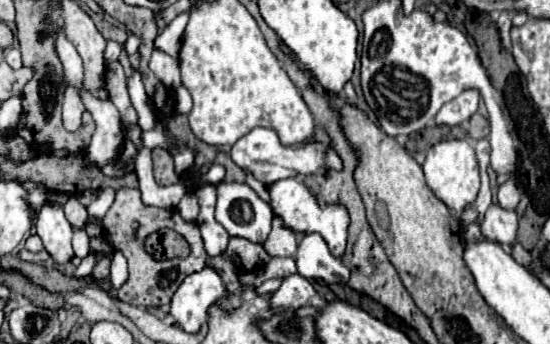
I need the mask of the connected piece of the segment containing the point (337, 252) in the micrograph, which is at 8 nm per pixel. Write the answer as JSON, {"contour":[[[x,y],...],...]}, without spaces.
{"contour":[[[295,177],[277,181],[275,185],[271,185],[269,195],[271,195],[273,215],[277,215],[283,221],[283,227],[291,229],[293,233],[319,233],[327,241],[331,253],[337,259],[341,259],[341,255],[345,253],[347,227],[349,227],[349,213],[347,213],[345,205],[329,203],[329,205],[321,207],[319,201],[315,199],[315,195],[307,189],[307,185],[301,179],[295,179]]]}

